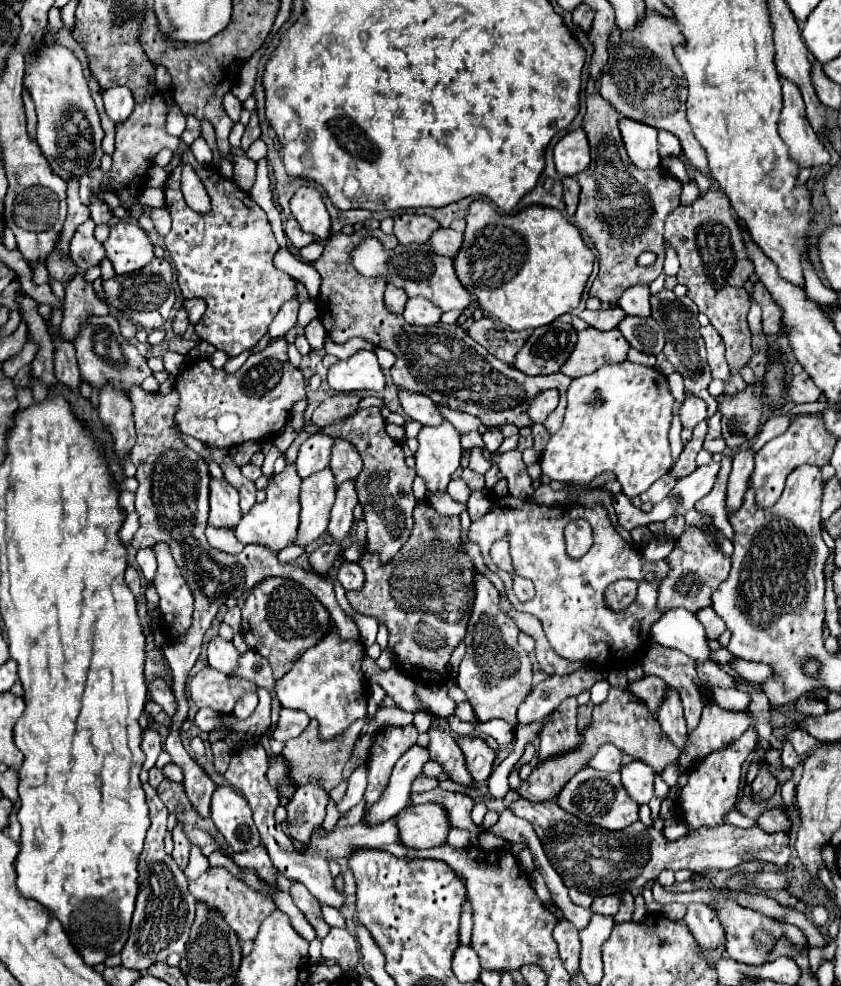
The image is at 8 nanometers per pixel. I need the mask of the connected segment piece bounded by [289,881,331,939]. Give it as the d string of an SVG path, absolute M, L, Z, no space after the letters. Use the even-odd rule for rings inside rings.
M297 881L291 883L289 893L291 893L295 905L303 911L303 915L307 917L307 921L313 925L317 937L319 937L319 939L327 937L327 933L329 933L331 927L329 927L329 925L323 921L323 917L321 917L321 905L319 905L319 901L305 889L305 885L301 885L301 883L297 883Z

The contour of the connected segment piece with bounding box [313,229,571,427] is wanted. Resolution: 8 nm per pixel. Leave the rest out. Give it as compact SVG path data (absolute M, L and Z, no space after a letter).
M359 229L353 235L335 233L325 243L323 255L313 263L313 267L321 273L317 307L327 335L335 343L363 337L375 347L393 351L397 363L391 369L391 377L401 389L423 393L437 405L447 405L455 411L475 415L483 425L513 423L517 427L531 427L533 421L527 415L529 401L547 389L565 389L571 379L559 371L551 375L529 377L493 357L457 325L435 323L431 327L413 327L405 323L401 315L389 313L383 305L383 291L387 283L385 277L361 277L349 261L349 253L357 249L365 237L379 239L386 249L394 249L399 244L394 234L385 234L381 229Z

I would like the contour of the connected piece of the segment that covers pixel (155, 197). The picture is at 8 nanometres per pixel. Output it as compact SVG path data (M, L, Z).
M146 187L138 199L142 205L148 205L151 208L161 208L166 205L163 188Z

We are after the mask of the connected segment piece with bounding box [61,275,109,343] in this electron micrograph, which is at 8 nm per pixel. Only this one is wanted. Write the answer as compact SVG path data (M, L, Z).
M81 275L71 279L65 285L65 301L63 301L63 321L61 321L61 337L67 341L75 341L79 329L93 315L107 315L107 303L99 301L91 283L87 283Z

